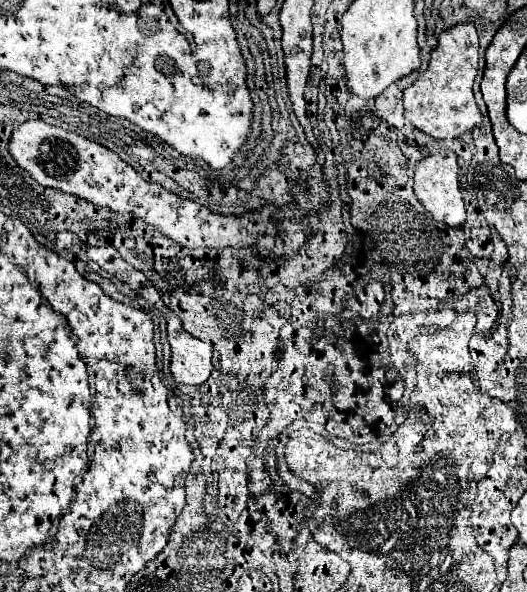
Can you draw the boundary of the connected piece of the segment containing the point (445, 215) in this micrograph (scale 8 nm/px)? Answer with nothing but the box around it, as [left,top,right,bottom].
[413,151,465,227]

